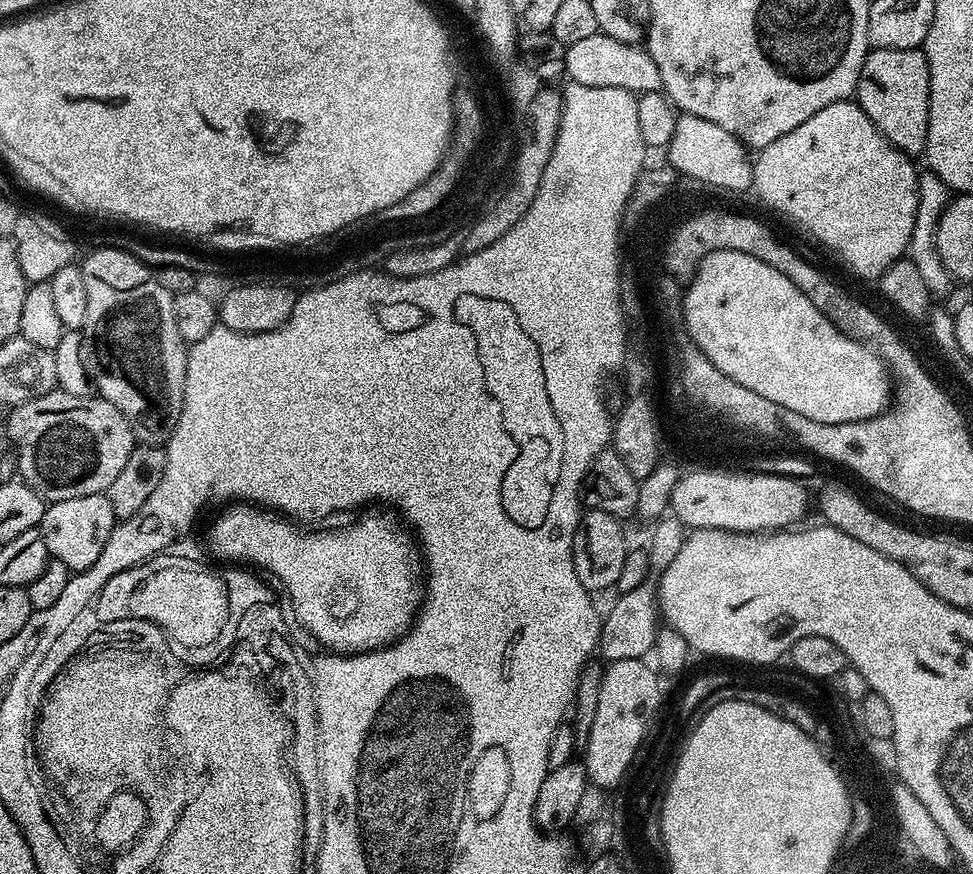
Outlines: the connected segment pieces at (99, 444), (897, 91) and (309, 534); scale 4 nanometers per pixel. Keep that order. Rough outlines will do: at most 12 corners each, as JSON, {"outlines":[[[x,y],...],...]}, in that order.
{"outlines":[[[99,394],[15,405],[18,476],[46,502],[107,493],[138,441]],[[872,48],[854,99],[894,147],[923,153],[920,48]],[[399,515],[304,531],[304,620],[336,654],[396,643],[422,603]]]}

